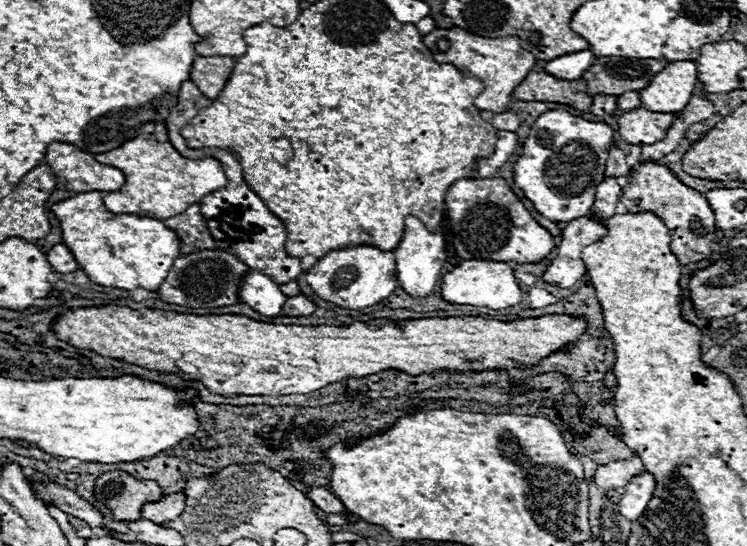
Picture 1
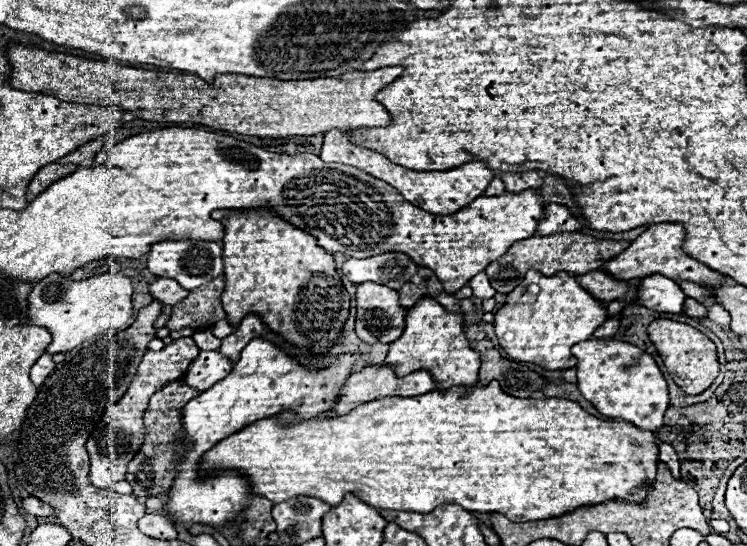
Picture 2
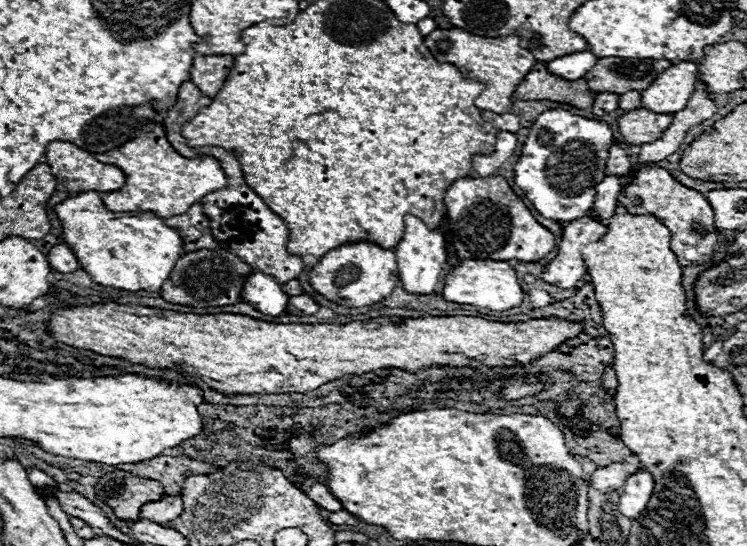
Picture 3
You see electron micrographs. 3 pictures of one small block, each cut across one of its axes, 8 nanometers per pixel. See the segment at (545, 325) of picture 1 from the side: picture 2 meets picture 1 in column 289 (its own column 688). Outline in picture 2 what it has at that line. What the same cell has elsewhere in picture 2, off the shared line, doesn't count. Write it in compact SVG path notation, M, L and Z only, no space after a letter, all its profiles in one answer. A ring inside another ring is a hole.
M656 320L648 326L650 340L654 342L656 350L660 352L664 366L670 370L674 382L686 392L686 394L702 394L718 376L718 356L714 342L702 334L700 330L674 322L674 320Z

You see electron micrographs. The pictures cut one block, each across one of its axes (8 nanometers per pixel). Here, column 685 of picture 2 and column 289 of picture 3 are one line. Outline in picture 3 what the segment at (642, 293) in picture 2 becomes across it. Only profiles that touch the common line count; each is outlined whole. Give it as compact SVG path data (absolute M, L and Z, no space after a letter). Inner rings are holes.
M254 272L246 282L248 284L242 290L242 302L256 306L256 310L270 316L282 316L286 312L290 294L286 294L282 290L282 284L278 284L272 276Z

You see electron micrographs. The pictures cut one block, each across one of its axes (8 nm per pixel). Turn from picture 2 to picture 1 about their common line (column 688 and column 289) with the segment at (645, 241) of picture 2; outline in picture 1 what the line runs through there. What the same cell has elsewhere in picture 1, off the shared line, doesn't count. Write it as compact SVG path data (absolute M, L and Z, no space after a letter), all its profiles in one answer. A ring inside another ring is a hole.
M218 148L216 152L212 152L212 156L218 162L222 162L224 174L228 178L228 186L224 186L216 194L208 194L208 198L202 198L200 212L218 248L234 254L248 268L270 276L276 284L286 284L290 280L296 280L302 274L302 264L298 258L288 256L284 250L286 230L282 222L272 212L268 212L264 202L246 186L242 178L240 162L230 152Z

